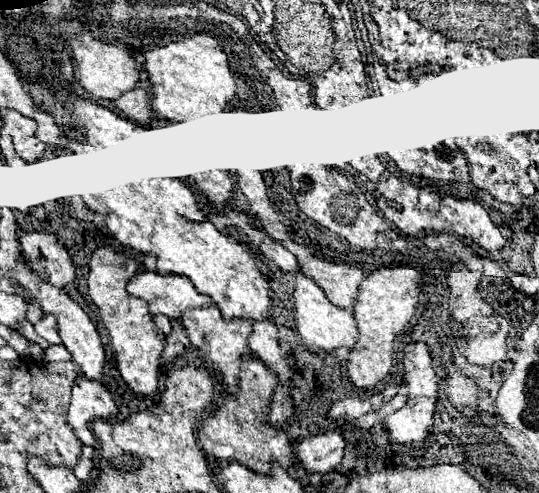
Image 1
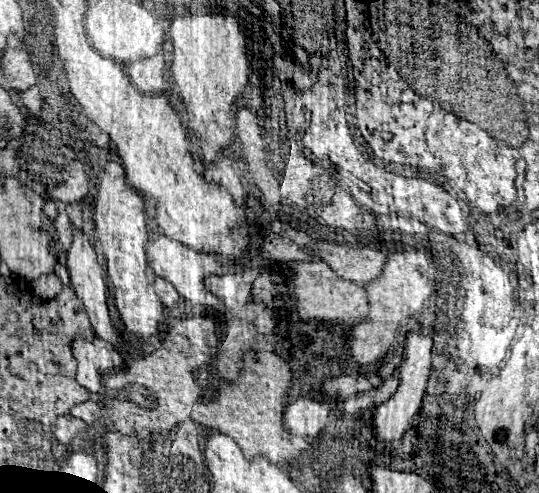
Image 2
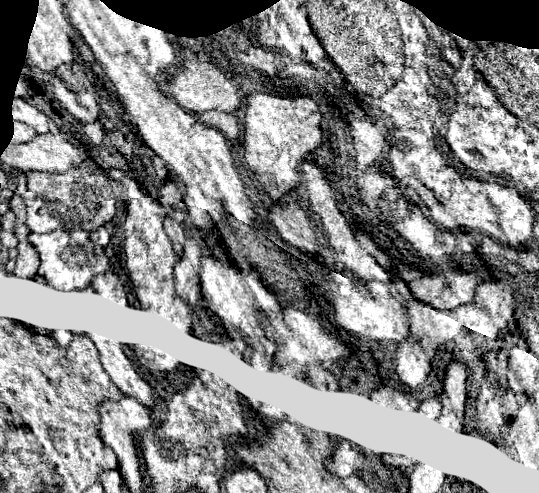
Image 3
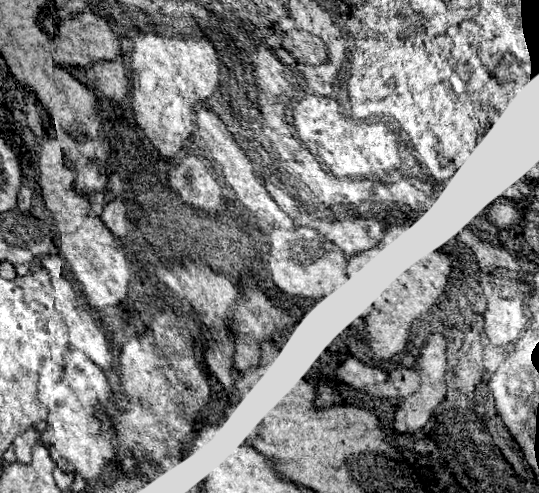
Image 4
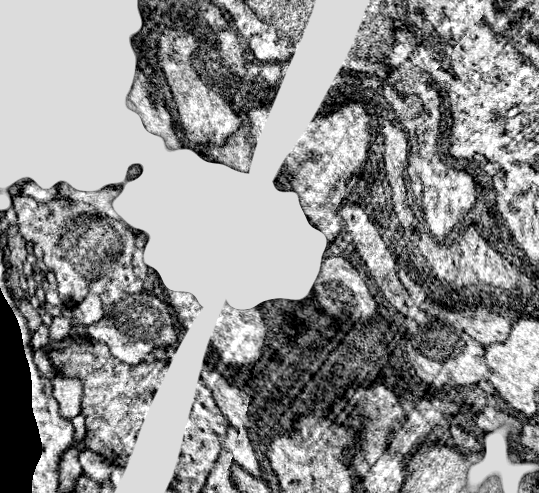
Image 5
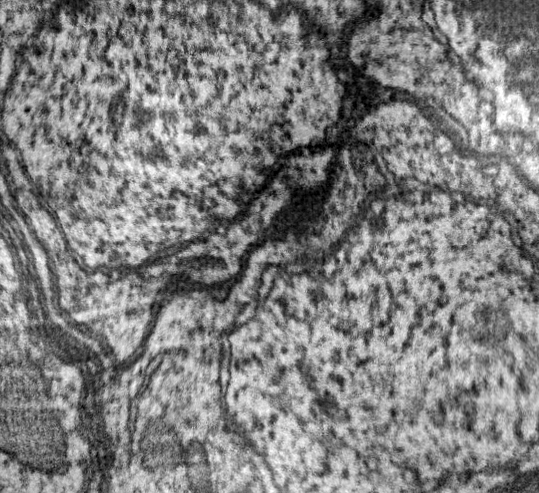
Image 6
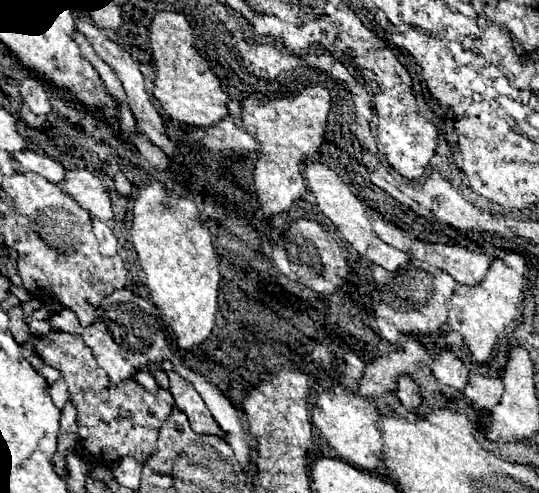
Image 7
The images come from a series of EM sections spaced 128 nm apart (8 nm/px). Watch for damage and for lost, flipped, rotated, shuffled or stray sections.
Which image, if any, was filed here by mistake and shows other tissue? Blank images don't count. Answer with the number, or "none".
6

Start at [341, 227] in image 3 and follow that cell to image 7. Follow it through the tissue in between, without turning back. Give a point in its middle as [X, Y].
[345, 210]

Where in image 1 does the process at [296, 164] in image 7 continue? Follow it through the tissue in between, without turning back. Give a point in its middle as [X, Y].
[192, 83]

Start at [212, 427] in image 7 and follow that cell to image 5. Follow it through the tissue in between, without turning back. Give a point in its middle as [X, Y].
[237, 407]

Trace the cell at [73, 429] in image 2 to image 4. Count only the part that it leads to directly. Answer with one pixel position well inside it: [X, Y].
[24, 442]

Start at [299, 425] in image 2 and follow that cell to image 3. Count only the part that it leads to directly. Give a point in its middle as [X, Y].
[345, 460]

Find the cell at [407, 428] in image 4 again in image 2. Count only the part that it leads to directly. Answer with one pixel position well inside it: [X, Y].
[393, 419]

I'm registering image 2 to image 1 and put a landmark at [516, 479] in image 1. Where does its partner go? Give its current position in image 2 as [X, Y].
[471, 492]

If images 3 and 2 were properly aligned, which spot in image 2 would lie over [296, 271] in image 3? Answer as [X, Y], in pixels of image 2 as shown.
[268, 277]

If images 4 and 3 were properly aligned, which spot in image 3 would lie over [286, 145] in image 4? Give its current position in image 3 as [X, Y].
[398, 200]

